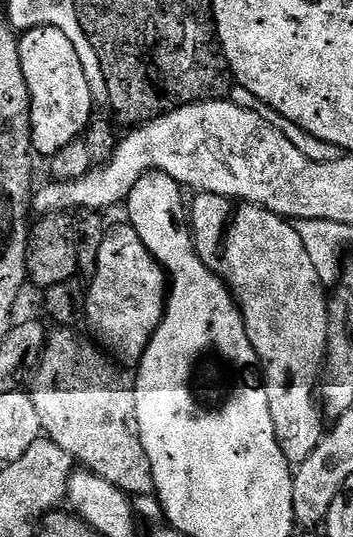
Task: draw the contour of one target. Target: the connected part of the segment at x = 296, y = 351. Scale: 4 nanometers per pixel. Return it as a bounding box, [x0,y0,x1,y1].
[188,193,330,465]

